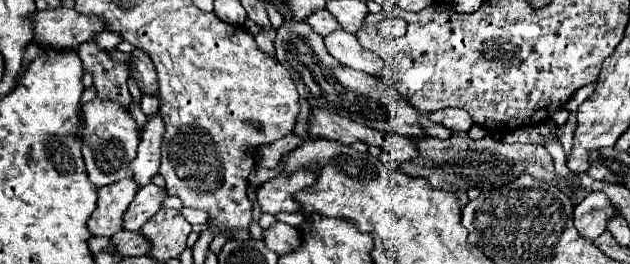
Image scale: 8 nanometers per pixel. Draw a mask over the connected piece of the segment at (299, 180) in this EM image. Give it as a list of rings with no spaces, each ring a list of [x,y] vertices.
[[[298,169],[292,175],[280,173],[278,177],[266,181],[256,189],[256,203],[260,205],[262,213],[278,215],[282,211],[298,211],[298,203],[294,201],[294,193],[298,189],[304,189],[312,185],[316,179],[316,173],[308,169]]]

